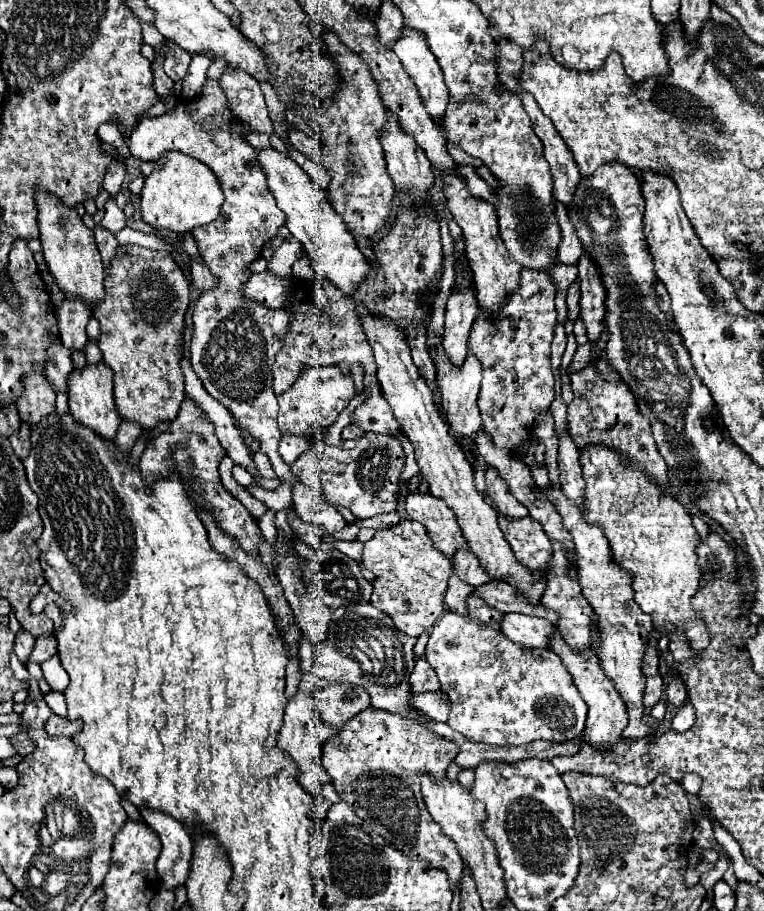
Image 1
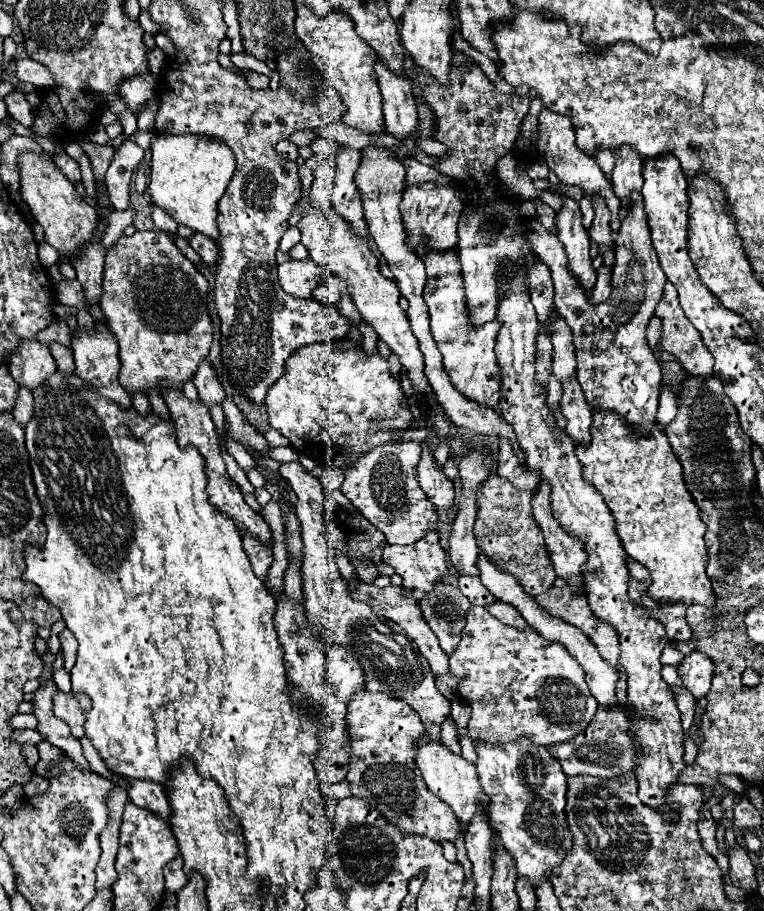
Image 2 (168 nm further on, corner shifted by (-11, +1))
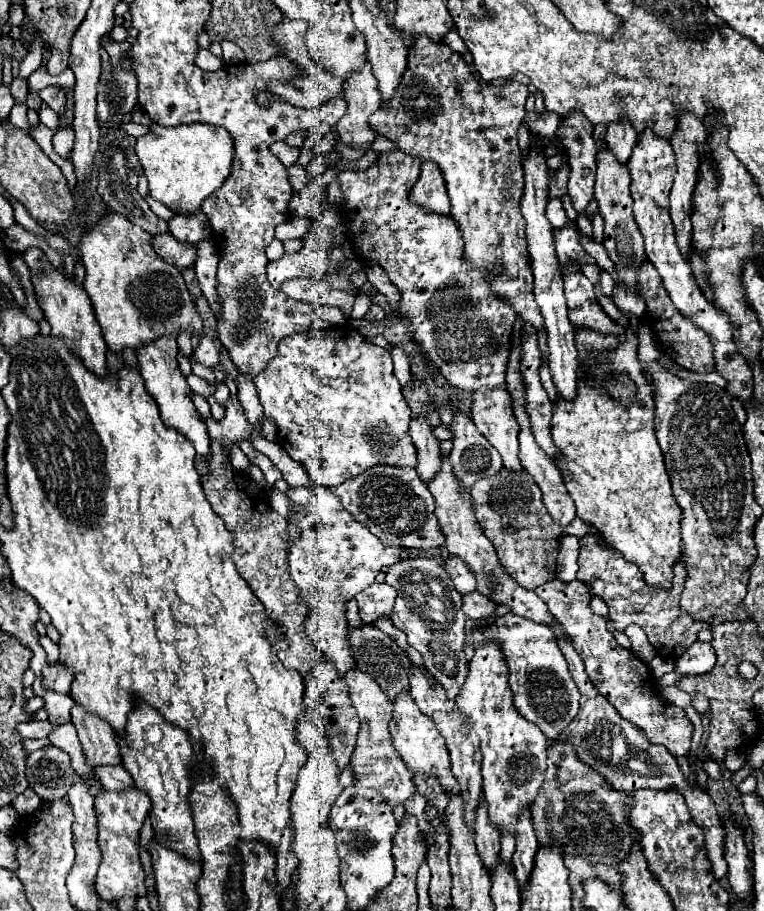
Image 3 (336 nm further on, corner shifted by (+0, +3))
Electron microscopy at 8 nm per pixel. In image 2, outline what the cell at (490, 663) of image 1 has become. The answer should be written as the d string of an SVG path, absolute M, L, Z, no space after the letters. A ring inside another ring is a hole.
M472 607L466 615L466 625L460 635L458 647L450 653L450 675L458 679L458 695L466 705L470 705L472 715L468 721L468 735L478 741L516 741L530 739L534 745L552 745L572 739L588 727L592 715L596 715L598 703L592 699L588 685L584 681L584 671L578 661L560 645L546 643L536 631L518 631L500 623L496 617L488 615L484 607Z

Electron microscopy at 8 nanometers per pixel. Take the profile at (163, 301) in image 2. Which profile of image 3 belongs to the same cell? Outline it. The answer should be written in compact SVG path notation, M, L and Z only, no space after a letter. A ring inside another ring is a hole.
M109 209L91 225L79 241L79 253L85 265L83 287L91 299L109 351L119 353L125 347L139 349L143 343L167 333L191 331L195 335L203 329L183 275L153 251L147 231L119 213Z

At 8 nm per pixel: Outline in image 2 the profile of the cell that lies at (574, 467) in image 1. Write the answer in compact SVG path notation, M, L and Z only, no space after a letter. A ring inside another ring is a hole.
M572 377L562 383L564 393L560 399L560 411L564 413L568 425L564 431L568 431L574 445L586 447L590 441L590 425L592 425L592 411L584 403L584 393L578 381Z

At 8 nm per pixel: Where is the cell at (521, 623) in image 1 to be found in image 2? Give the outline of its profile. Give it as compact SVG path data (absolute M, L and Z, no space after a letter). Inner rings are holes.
M496 601L496 603L488 605L486 609L490 611L490 615L494 615L496 619L500 619L502 623L506 623L506 625L510 625L510 627L516 627L516 629L520 629L520 631L530 629L528 623L524 623L524 617L516 611L516 607L512 607L512 605L508 605L508 603Z

